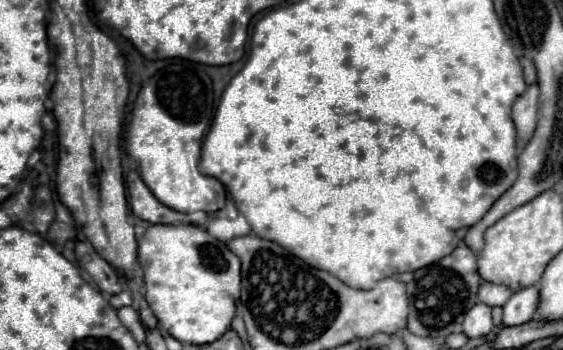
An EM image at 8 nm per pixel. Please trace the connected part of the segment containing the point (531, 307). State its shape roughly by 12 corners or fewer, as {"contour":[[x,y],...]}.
{"contour":[[538,286],[514,292],[502,306],[502,324],[518,326],[534,318]]}

